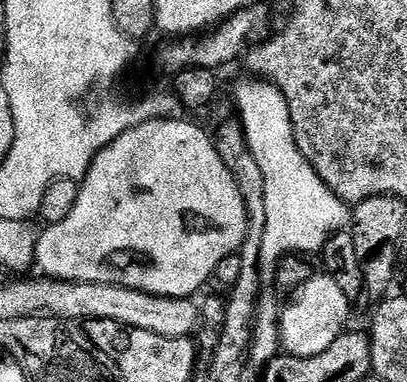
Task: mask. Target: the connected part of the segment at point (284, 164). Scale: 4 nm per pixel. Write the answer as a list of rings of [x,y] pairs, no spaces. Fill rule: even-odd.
[[[248,79],[241,81],[234,91],[237,109],[241,112],[239,123],[245,132],[248,149],[259,163],[259,171],[263,173],[263,187],[265,188],[265,210],[267,223],[263,231],[261,244],[261,280],[269,283],[274,280],[274,270],[283,258],[289,254],[313,255],[320,254],[322,247],[333,233],[340,233],[350,224],[350,206],[346,205],[337,194],[332,193],[323,183],[321,176],[307,163],[307,159],[299,151],[293,134],[291,111],[287,107],[287,99],[283,99],[281,92],[272,81],[264,79]]]

